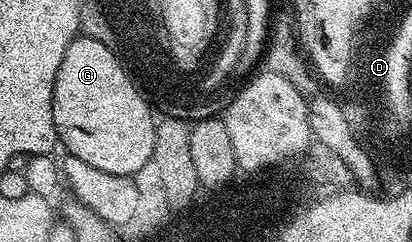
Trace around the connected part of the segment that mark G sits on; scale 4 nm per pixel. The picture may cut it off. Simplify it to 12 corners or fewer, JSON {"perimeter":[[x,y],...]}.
{"perimeter":[[89,37],[69,43],[53,123],[70,156],[139,175],[152,106]]}

